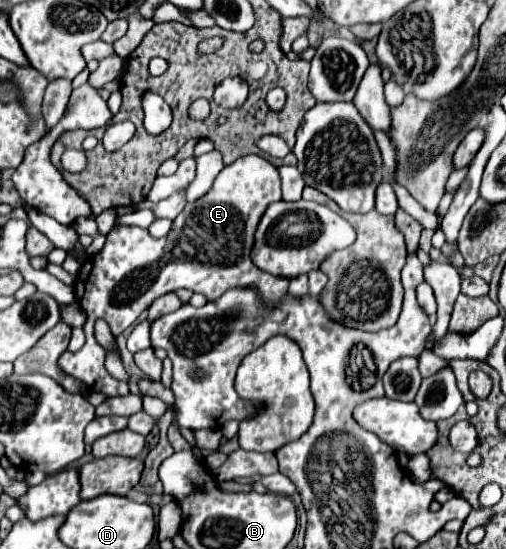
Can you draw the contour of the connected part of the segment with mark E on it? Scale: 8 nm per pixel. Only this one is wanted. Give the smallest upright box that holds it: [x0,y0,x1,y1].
[58,155,287,397]

